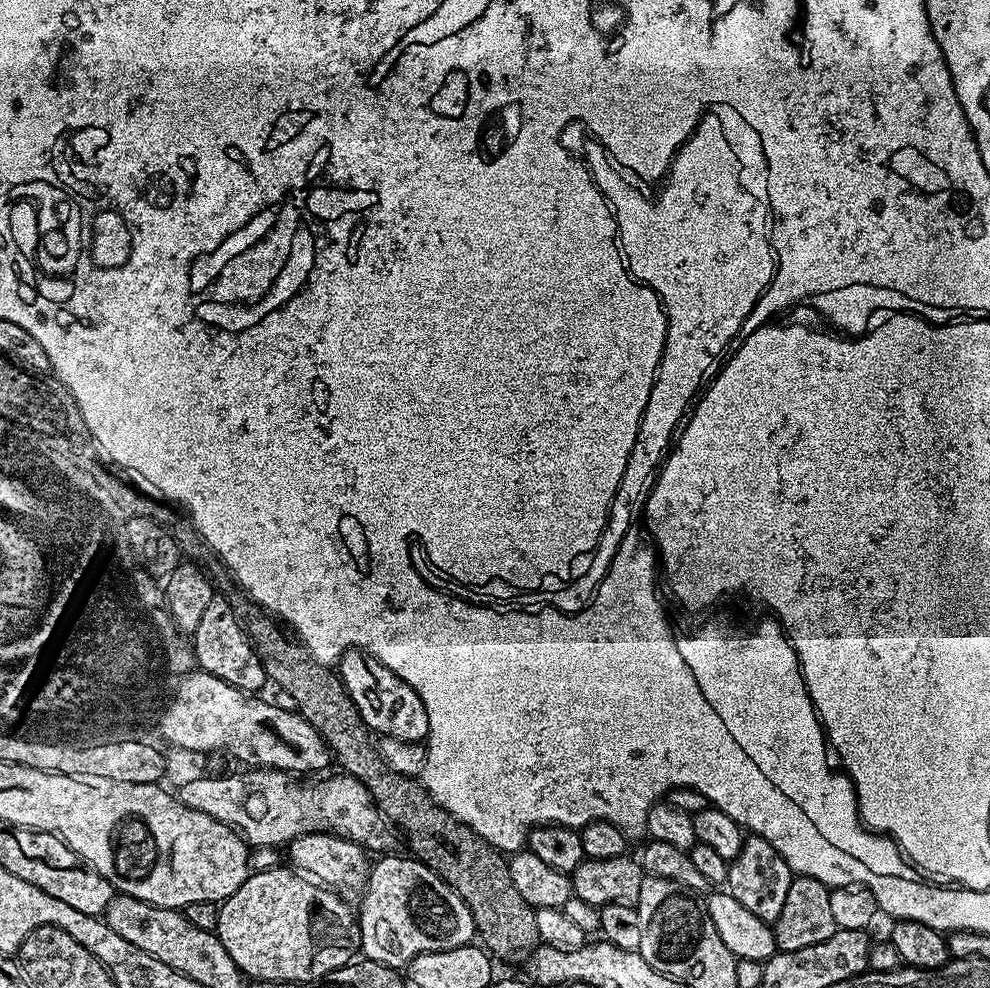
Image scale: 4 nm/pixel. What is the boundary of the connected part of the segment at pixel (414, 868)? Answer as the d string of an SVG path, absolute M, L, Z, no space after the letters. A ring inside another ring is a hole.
M408 854L388 855L371 865L368 884L358 900L359 951L369 960L400 970L418 954L473 943L476 923L460 895L422 861Z

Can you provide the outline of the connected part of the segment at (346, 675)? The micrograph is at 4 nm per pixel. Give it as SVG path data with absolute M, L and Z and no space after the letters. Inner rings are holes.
M349 650L340 657L338 675L365 725L373 728L376 734L391 736L396 742L420 742L427 737L426 706L422 706L422 698L418 698L409 681L398 678L398 674L379 664L374 657L355 650Z

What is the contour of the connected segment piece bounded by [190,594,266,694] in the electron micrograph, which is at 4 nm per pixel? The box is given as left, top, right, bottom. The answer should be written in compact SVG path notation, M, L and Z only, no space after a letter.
M213 595L210 606L206 606L206 611L198 621L196 631L191 633L190 647L195 653L199 671L214 674L214 678L222 678L222 682L239 688L245 694L259 693L256 691L266 684L262 662L248 641L248 634L234 614L227 595Z

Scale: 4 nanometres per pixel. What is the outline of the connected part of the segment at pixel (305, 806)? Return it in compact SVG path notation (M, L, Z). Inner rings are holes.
M253 767L251 770L240 771L244 772L236 772L233 776L196 776L178 789L180 800L190 806L190 810L202 810L202 814L210 814L210 818L222 822L228 828L235 828L252 848L284 846L307 832L331 832L333 836L347 836L373 853L385 851L386 821L372 801L372 795L366 786L362 786L362 782L358 782L358 778L335 774L329 780L320 780L317 784L299 784L296 781L299 779L290 778L289 773L280 772L276 768Z

